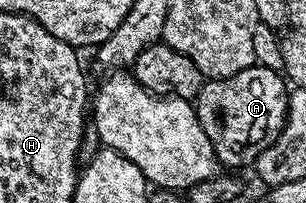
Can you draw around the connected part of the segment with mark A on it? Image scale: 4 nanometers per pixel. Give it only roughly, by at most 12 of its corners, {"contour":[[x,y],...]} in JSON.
{"contour":[[282,72],[204,80],[193,104],[220,166],[250,166],[287,118]]}

